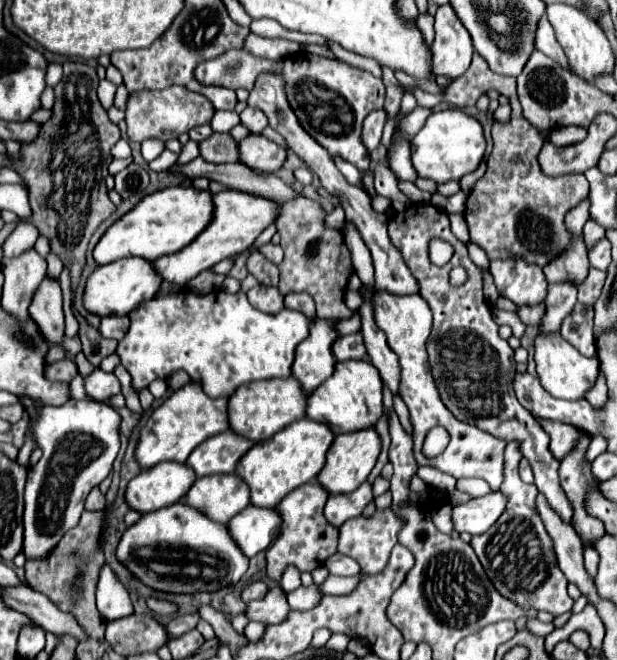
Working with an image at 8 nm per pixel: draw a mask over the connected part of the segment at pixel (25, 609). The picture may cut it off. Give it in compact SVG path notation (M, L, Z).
M27 585L3 587L3 601L11 605L11 609L25 613L29 619L39 623L45 631L51 631L55 635L75 637L79 643L89 639L87 633L83 633L83 627L77 623L77 619L71 613L61 611L47 595L33 591Z

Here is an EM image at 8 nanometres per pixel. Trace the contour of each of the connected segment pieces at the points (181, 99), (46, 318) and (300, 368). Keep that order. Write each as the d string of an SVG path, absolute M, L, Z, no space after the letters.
M183 85L167 87L163 91L147 91L143 93L131 93L125 109L125 121L127 121L127 135L131 141L145 141L151 137L157 137L161 141L179 137L181 133L187 133L189 129L197 125L205 125L211 121L215 109L207 101L207 97L193 93L189 89L183 89Z
M45 275L39 289L35 291L35 297L31 301L31 317L39 325L41 333L45 335L47 343L61 343L65 323L63 323L63 307L61 307L61 287L59 281Z
M317 319L311 325L309 337L299 343L291 367L291 377L301 383L305 395L311 395L313 389L331 377L335 365L331 345L335 339L337 333L333 331L333 321Z

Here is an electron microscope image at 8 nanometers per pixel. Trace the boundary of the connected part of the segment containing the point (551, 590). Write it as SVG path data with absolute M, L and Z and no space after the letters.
M511 441L505 447L505 479L501 491L507 495L507 509L497 519L487 533L473 535L471 547L475 549L485 573L493 581L495 589L503 593L507 599L515 601L523 607L535 607L539 611L547 609L572 609L574 600L567 593L567 579L557 567L557 559L553 555L553 543L547 535L541 517L535 509L537 487L527 485L519 477L519 443Z

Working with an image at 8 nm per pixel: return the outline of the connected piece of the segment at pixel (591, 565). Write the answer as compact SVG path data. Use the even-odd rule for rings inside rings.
M585 547L585 569L587 573L591 573L591 577L595 577L597 573L597 563L599 563L599 555L595 547Z

